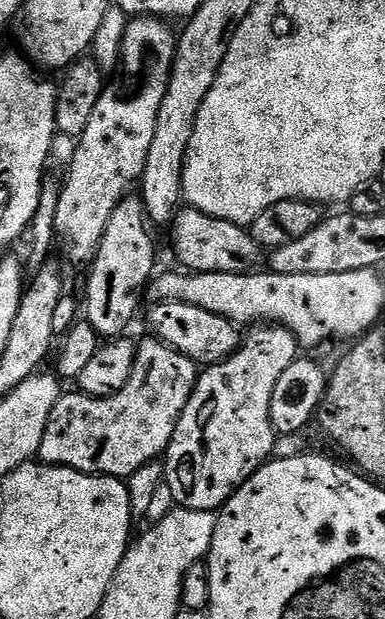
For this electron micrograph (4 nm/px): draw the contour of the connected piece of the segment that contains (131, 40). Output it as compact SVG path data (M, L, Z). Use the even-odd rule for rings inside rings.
M134 16L129 19L122 42L118 46L118 65L113 75L114 83L103 85L100 100L88 120L88 128L76 140L78 146L70 158L70 171L66 174L58 196L54 233L60 246L74 262L89 263L94 257L108 220L116 212L116 204L131 193L130 185L137 183L144 172L148 160L148 148L152 148L152 136L156 136L156 116L160 116L160 104L164 104L164 92L168 92L170 73L174 63L174 53L178 47L176 30L169 21L149 16Z

